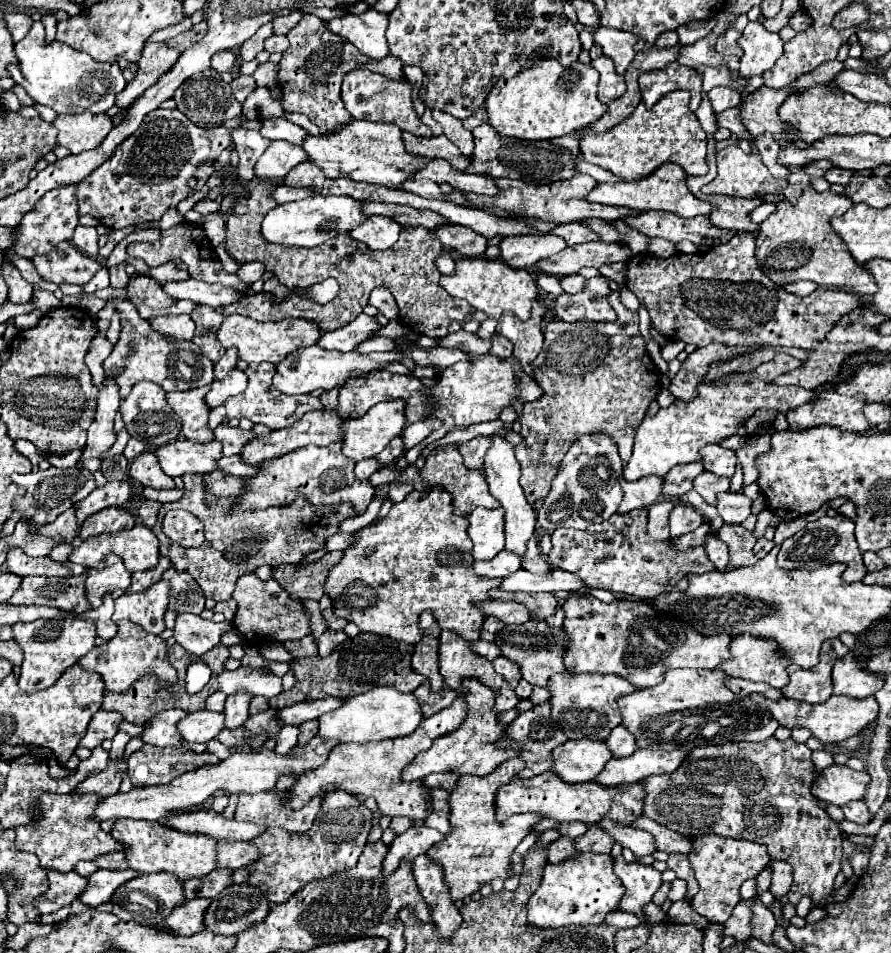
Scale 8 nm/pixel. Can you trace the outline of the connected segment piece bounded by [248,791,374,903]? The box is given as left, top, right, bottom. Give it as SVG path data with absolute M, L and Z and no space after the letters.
M346 791L326 793L321 809L320 817L306 833L292 835L282 827L272 827L266 829L260 839L254 839L260 849L260 861L248 867L250 883L260 883L268 891L268 899L272 899L272 903L284 903L306 883L352 869L358 863L366 837L372 829L374 813Z

